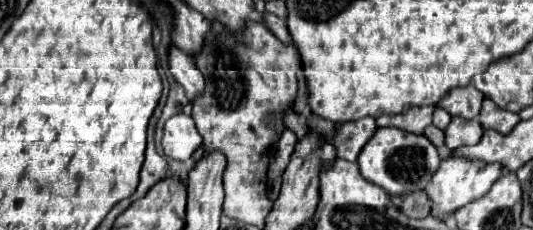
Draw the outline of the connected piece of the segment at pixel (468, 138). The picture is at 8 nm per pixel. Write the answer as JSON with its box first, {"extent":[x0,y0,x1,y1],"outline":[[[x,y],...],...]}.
{"extent":[444,117,482,149],"outline":[[[452,117],[450,125],[444,129],[446,137],[446,147],[448,149],[458,149],[464,145],[476,145],[482,139],[482,125],[476,119],[462,119],[462,117]]]}

